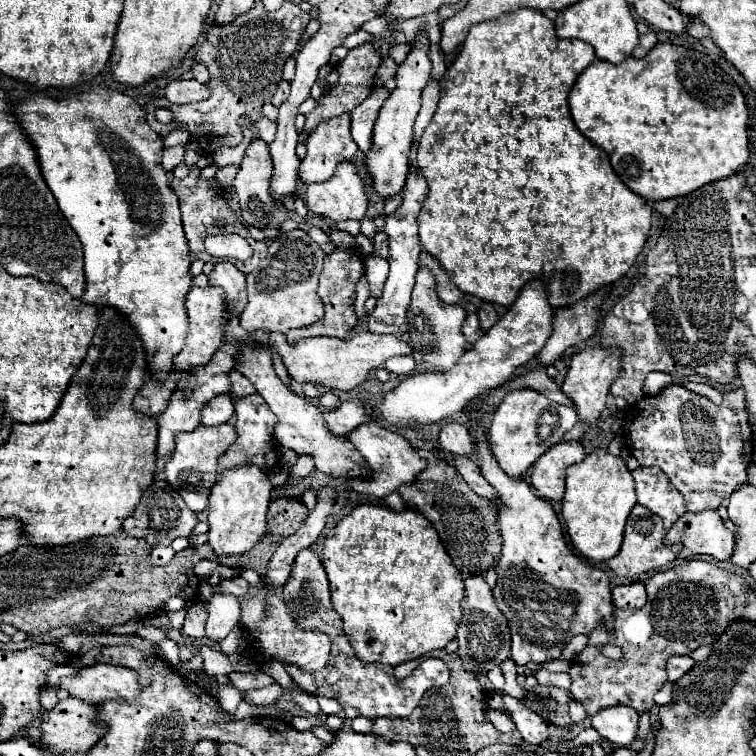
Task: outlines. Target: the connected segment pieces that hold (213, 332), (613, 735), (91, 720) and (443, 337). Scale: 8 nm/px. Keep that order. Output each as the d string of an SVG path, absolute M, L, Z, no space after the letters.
M192 287L188 297L186 297L186 313L190 319L190 329L186 335L186 345L184 349L174 357L174 367L176 369L188 369L196 365L204 365L212 359L212 355L220 349L222 345L222 323L226 317L226 307L224 307L224 291L220 287Z
M608 707L604 711L598 711L592 717L592 727L610 743L618 747L626 747L636 739L638 733L638 713L632 711L632 707Z
M76 697L62 699L52 711L48 711L42 717L42 739L38 743L44 745L44 747L50 747L50 751L54 751L54 753L88 751L106 733L104 725L96 721L98 719L96 715L98 715L96 705L92 705L88 701L82 701L82 699L76 699Z
M420 269L416 273L416 285L412 289L412 301L408 307L408 325L414 349L422 355L428 369L448 371L466 353L466 339L460 331L462 323L466 321L466 315L468 313L464 307L448 305L438 299L434 289L434 279L428 269Z

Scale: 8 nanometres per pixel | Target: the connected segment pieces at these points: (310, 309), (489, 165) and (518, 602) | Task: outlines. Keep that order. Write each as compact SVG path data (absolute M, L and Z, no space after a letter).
M302 231L298 237L290 239L290 237L278 237L270 243L268 247L268 255L262 263L268 263L268 267L264 269L256 269L246 277L248 283L248 305L244 307L242 315L240 315L240 325L246 331L282 331L286 333L288 329L294 327L304 327L310 323L316 323L318 319L324 317L324 303L316 293L318 287L318 277L322 271L322 263L324 263L324 251Z
M518 9L512 15L500 17L496 21L484 21L474 27L470 27L470 33L462 45L462 51L454 59L454 63L446 69L444 79L440 81L442 93L438 109L430 121L430 125L424 129L424 135L420 139L418 147L418 167L424 171L424 177L428 181L428 197L420 211L420 241L424 249L434 255L442 267L448 271L452 281L458 285L460 291L466 291L470 295L476 295L484 301L498 303L504 307L510 307L524 283L530 279L544 279L548 283L550 303L552 307L564 307L570 305L602 285L608 285L622 277L632 263L636 261L638 253L642 251L648 233L650 233L650 217L652 209L646 205L646 201L630 191L620 177L612 171L610 159L606 151L598 149L594 143L590 143L574 125L570 117L568 107L568 91L572 89L576 77L596 59L596 53L592 51L592 45L580 41L580 39L560 39L556 35L554 23L538 9Z
M476 421L474 435L480 473L496 489L498 499L498 527L504 543L496 569L498 583L494 587L494 597L510 623L510 657L516 665L558 659L560 649L574 635L588 635L602 619L612 625L608 575L568 549L552 505L546 499L536 497L524 477L510 477L498 467L482 421Z

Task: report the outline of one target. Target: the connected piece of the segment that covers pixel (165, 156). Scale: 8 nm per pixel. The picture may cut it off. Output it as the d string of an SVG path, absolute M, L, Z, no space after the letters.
M182 145L164 149L164 153L162 153L162 169L164 169L166 173L172 171L178 163L182 163L182 155L184 155L184 147L182 147Z

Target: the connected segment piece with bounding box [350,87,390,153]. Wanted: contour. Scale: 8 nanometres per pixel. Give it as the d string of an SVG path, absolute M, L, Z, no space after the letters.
M376 87L368 99L364 103L360 103L360 107L356 107L356 111L352 111L352 139L358 143L362 153L368 153L368 149L372 147L372 129L374 129L374 121L378 117L378 111L382 107L382 103L388 99L388 89L386 87Z

